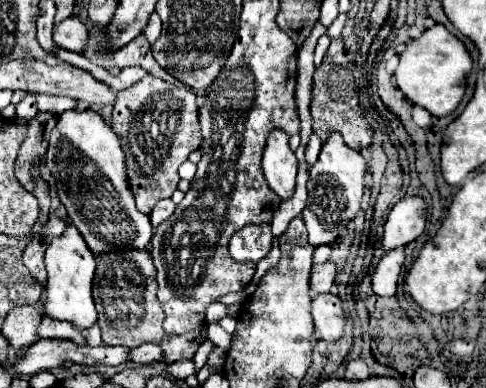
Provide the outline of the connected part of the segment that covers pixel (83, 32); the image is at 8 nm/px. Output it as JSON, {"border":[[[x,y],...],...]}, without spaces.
{"border":[[[78,16],[64,18],[60,24],[54,26],[54,44],[56,46],[60,46],[64,50],[72,50],[72,52],[82,52],[86,42],[88,42],[88,30],[80,22]]]}

